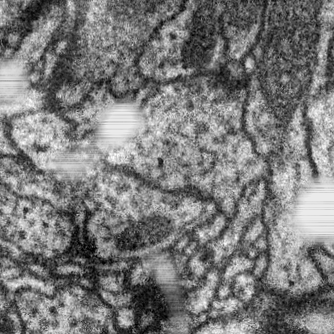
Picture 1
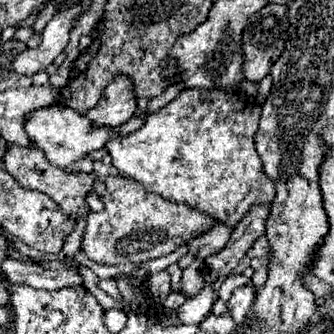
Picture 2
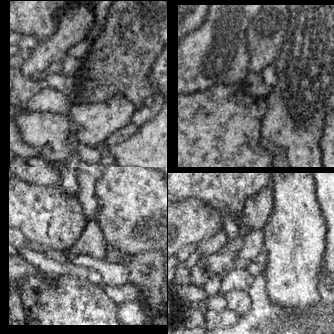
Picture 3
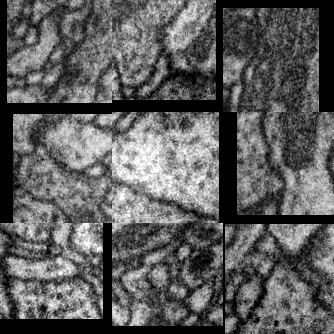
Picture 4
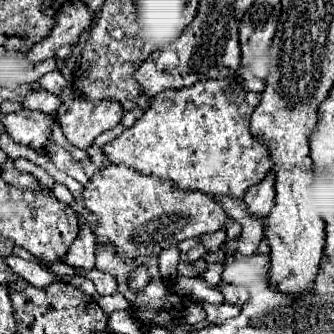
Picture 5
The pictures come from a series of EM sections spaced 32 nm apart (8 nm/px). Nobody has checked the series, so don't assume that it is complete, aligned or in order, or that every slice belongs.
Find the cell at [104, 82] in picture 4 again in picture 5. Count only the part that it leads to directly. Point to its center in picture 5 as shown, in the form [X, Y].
[81, 121]

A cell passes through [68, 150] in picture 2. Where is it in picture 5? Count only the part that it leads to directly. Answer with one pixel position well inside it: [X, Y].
[33, 129]

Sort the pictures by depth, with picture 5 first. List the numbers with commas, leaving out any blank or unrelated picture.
5, 3, 1, 2, 4

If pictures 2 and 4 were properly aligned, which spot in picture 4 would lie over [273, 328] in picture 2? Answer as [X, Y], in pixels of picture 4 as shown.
[279, 322]

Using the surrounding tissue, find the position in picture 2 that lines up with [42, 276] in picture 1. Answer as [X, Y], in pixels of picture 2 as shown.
[39, 270]

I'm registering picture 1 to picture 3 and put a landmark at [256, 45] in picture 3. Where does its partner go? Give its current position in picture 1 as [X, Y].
[235, 30]

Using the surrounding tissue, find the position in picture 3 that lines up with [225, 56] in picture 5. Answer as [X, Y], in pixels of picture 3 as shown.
[236, 61]

